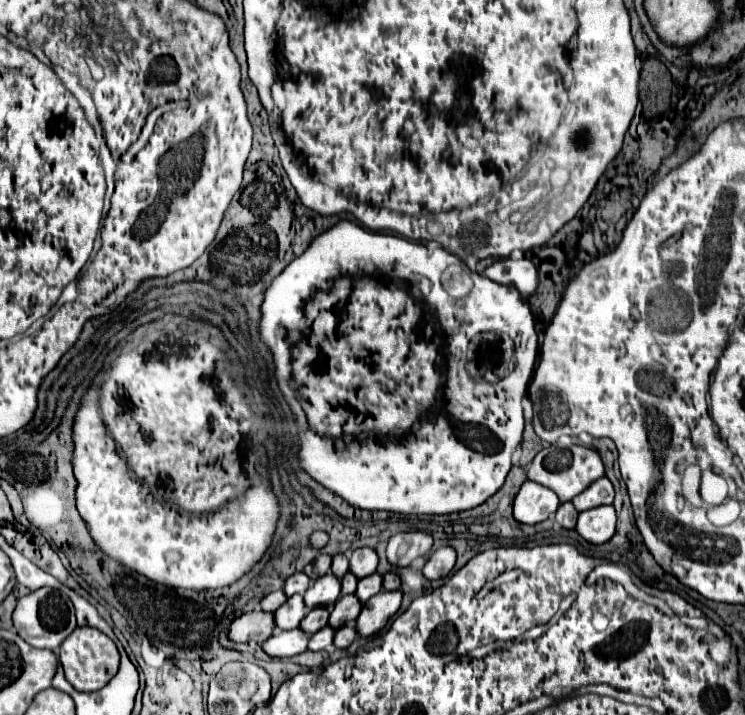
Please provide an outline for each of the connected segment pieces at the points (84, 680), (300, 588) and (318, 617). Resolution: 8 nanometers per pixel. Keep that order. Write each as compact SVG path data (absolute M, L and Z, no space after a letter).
M82 626L76 628L60 646L60 664L64 668L66 680L80 692L96 692L100 688L104 688L114 674L118 672L118 664L120 664L120 654L116 644L102 634L96 628L90 626Z
M296 572L292 574L288 580L286 580L286 586L284 586L284 592L286 596L294 596L294 594L304 594L310 586L310 578L304 574L304 572Z
M314 608L300 622L300 628L304 628L304 632L308 632L308 634L314 634L314 632L318 632L320 628L324 628L328 624L328 616L330 616L328 608Z

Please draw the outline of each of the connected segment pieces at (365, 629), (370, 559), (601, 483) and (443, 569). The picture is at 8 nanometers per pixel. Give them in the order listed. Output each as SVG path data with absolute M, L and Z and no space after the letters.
M380 590L364 604L356 624L358 634L372 636L380 632L388 624L390 616L398 612L400 604L402 604L402 590Z
M358 548L350 556L350 570L358 578L374 574L376 566L378 566L378 554L376 554L374 548Z
M602 476L598 480L594 480L584 492L574 496L572 504L576 506L578 512L584 512L584 508L596 508L600 504L612 504L612 500L614 500L614 486L606 476Z
M442 546L436 552L430 554L426 566L424 566L424 576L428 580L440 580L450 574L450 570L456 564L456 550L452 546Z

